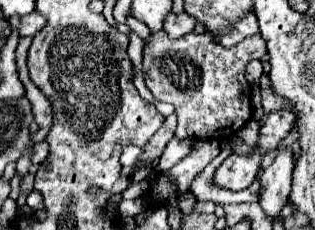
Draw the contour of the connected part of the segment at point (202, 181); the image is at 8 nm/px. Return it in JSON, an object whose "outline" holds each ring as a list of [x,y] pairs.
{"outline":[[[221,149],[221,153],[195,177],[195,181],[191,185],[191,193],[199,201],[213,201],[213,203],[253,203],[253,201],[257,201],[261,171],[255,177],[255,181],[247,189],[243,189],[243,191],[225,191],[223,187],[217,187],[215,183],[211,183],[217,167],[223,163],[223,159],[227,155],[229,155],[227,149]]]}

